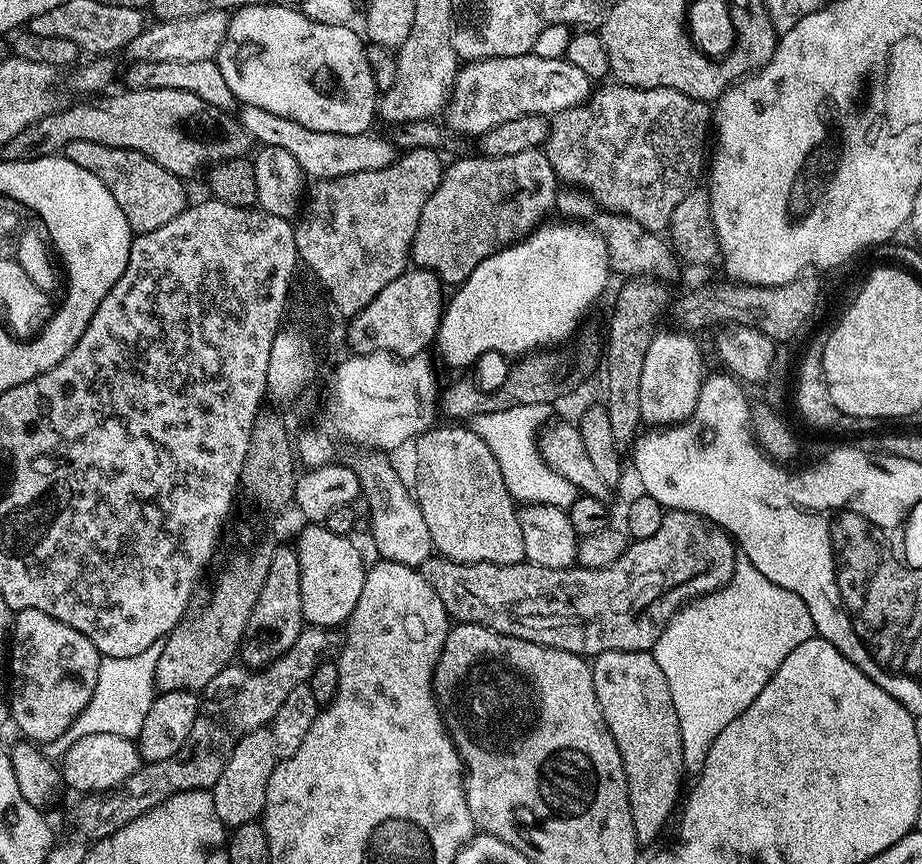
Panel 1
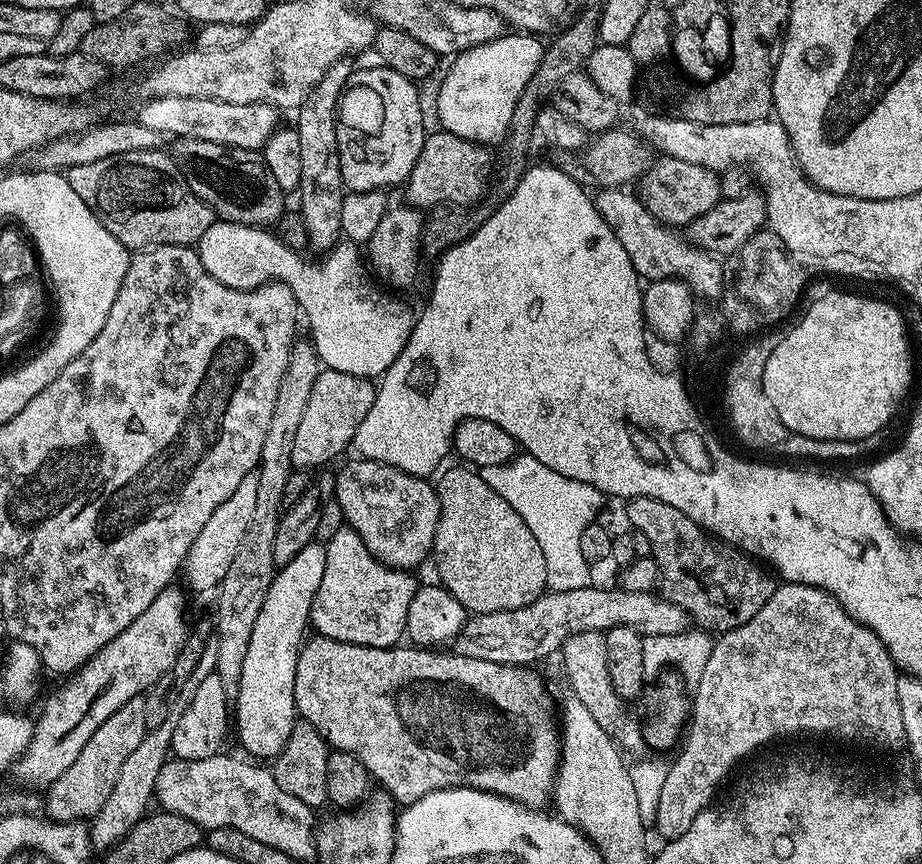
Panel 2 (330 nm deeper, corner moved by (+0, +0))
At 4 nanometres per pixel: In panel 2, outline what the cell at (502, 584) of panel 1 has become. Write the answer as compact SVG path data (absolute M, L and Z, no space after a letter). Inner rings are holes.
M634 496L627 501L629 525L632 528L642 530L646 538L652 543L652 554L658 566L660 579L658 584L666 584L666 590L670 592L670 584L678 590L676 596L682 594L684 600L690 598L696 600L696 606L692 602L692 610L687 616L697 629L707 630L712 634L723 634L732 628L742 626L766 606L774 587L774 580L771 575L767 576L759 568L753 557L745 554L739 547L733 546L701 528L694 523L682 510L674 510L667 502L649 496ZM772 580L773 581L772 581ZM684 582L686 586L682 586ZM688 582L696 582L696 586L688 586ZM706 582L706 586L702 584ZM692 590L692 592L688 592Z

